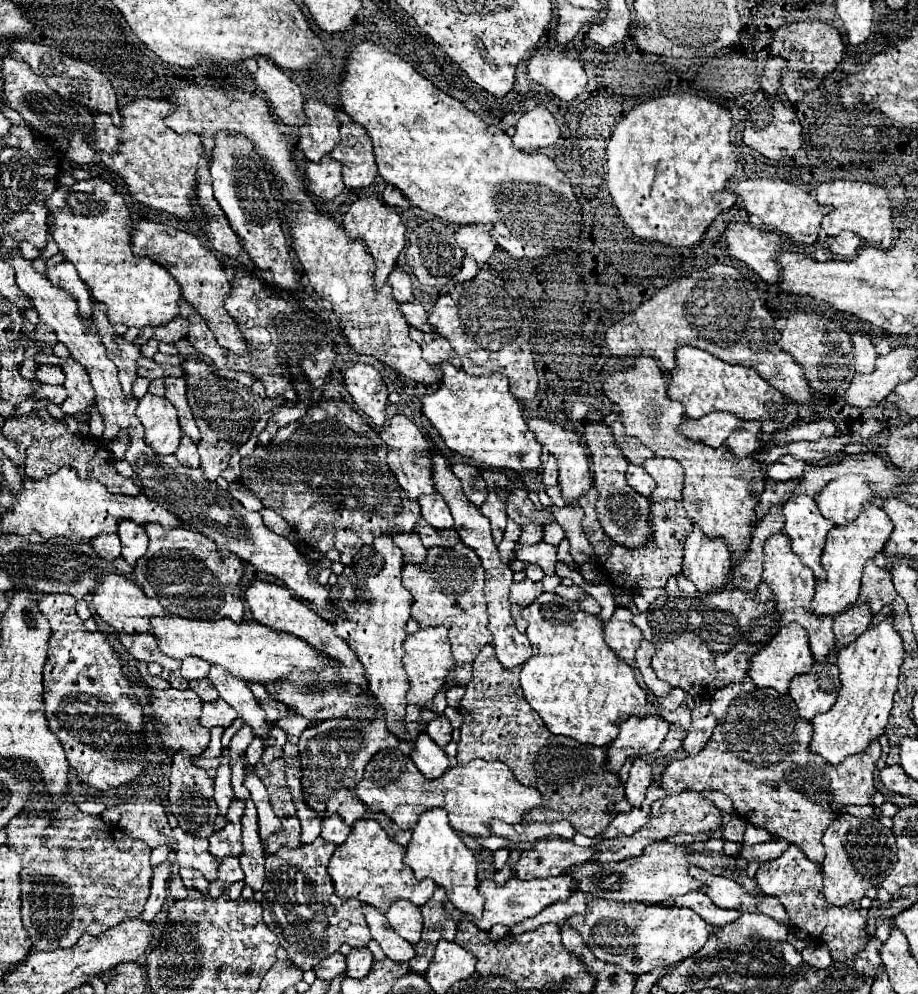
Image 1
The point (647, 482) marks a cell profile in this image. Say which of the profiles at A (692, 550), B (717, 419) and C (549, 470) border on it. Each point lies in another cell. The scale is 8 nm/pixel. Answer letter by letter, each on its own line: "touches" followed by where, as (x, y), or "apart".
A: apart
B: apart
C: apart

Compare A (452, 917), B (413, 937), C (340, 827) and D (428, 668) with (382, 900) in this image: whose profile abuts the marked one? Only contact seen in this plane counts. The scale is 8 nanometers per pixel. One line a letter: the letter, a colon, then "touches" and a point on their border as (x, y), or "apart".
A: touches (430, 898)
B: touches (404, 899)
C: touches (346, 838)
D: apart

